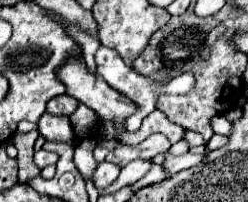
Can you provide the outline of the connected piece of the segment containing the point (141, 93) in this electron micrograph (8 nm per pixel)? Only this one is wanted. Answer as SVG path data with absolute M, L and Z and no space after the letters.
M99 47L97 55L95 55L95 61L97 61L97 73L99 73L99 77L103 77L115 91L119 91L121 95L125 95L125 97L129 97L131 101L137 103L137 109L139 109L137 119L127 119L127 131L137 131L139 129L141 121L155 109L155 103L157 103L159 95L181 95L181 93L191 91L191 87L195 87L195 77L191 75L191 71L189 73L183 73L183 75L177 75L177 77L173 77L169 81L159 83L159 81L155 81L155 79L151 79L147 75L141 75L133 67L125 65L119 59L119 53L117 51L111 51L107 47Z

